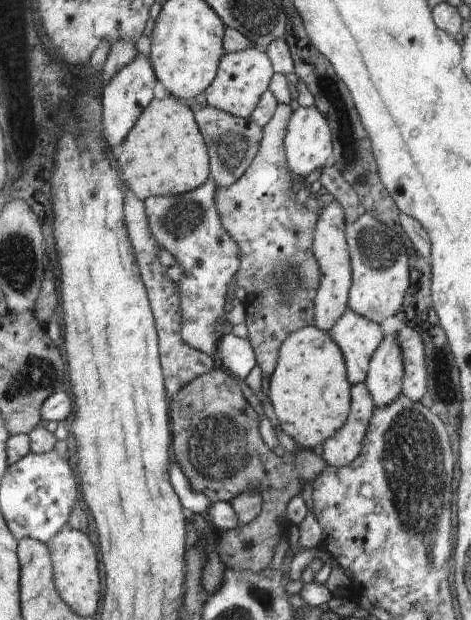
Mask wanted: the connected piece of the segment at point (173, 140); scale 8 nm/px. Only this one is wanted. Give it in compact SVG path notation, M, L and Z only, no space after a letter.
M164 97L150 101L148 107L137 119L135 128L130 129L124 143L113 149L114 158L118 168L122 171L122 178L131 191L142 200L150 197L168 196L182 193L189 193L205 184L210 179L209 149L206 146L205 138L202 137L201 129L197 125L196 115L185 104L176 98Z

